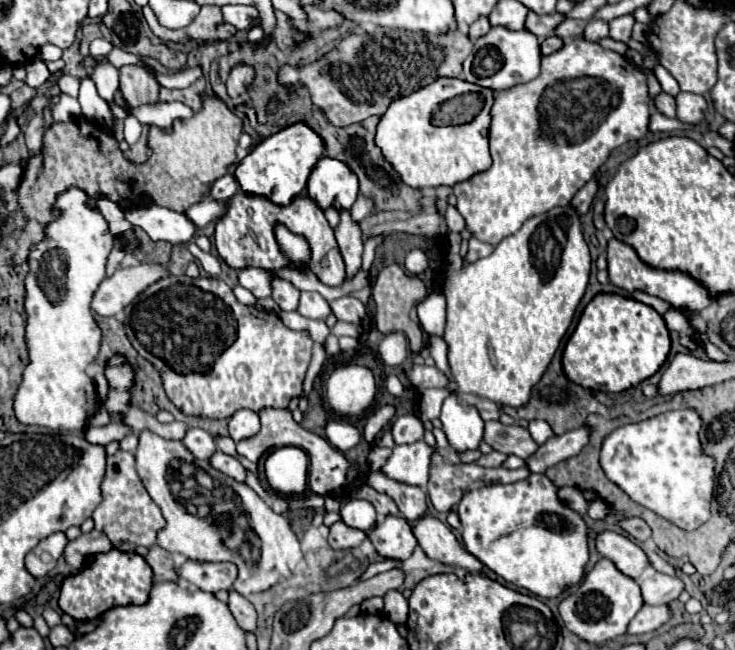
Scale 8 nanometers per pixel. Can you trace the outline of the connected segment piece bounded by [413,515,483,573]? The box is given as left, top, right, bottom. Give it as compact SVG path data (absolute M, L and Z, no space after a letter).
M425 515L423 519L419 519L417 525L413 525L413 533L427 557L441 561L445 565L451 565L451 567L465 569L469 573L483 571L483 563L477 557L473 557L459 543L459 539L453 535L449 525L441 523L439 519Z

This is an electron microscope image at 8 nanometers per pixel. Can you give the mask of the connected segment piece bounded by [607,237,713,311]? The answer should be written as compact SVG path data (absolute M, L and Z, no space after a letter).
M609 239L607 243L607 271L609 271L609 281L629 293L633 291L645 291L649 295L661 297L665 301L669 301L673 307L677 309L691 309L691 311L699 311L703 307L707 307L713 299L707 295L705 287L701 283L697 283L695 279L691 279L685 273L679 271L661 271L661 269L653 269L649 265L645 265L633 247L629 247L627 243L619 241L619 239Z

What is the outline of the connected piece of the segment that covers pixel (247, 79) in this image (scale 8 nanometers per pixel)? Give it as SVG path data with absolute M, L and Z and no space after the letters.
M247 65L234 67L225 83L228 95L235 98L246 92L254 77L253 67L247 67Z

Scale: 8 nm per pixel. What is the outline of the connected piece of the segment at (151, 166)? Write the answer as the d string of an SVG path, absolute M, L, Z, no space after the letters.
M203 97L203 109L191 119L177 119L173 133L161 133L159 127L151 127L147 145L151 149L149 159L143 165L129 163L117 149L115 137L89 123L87 119L75 119L73 123L55 123L43 135L43 149L29 157L23 181L19 185L19 207L25 225L17 237L17 251L11 257L13 265L21 265L31 243L43 239L43 227L55 217L51 203L55 195L67 187L79 187L91 195L95 205L95 191L103 191L111 201L153 201L171 211L183 213L187 207L205 199L215 179L237 161L235 147L241 135L241 119L227 109L217 97Z

